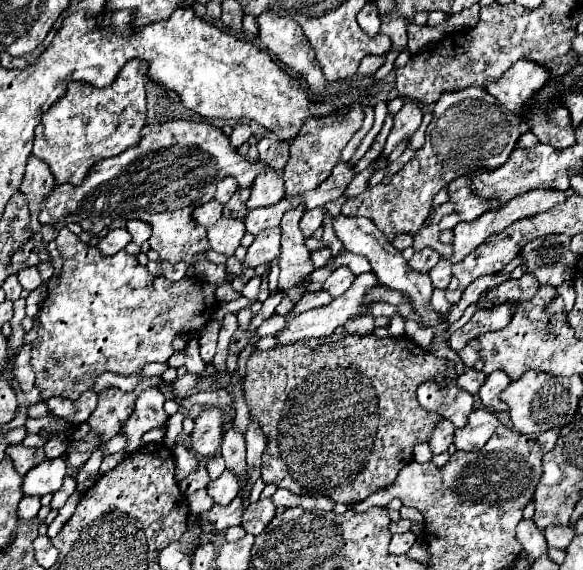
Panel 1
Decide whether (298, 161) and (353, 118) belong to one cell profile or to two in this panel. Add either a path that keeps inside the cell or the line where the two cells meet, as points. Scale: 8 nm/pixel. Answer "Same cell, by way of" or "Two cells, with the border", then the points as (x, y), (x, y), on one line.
Same cell, by way of (324, 141)

